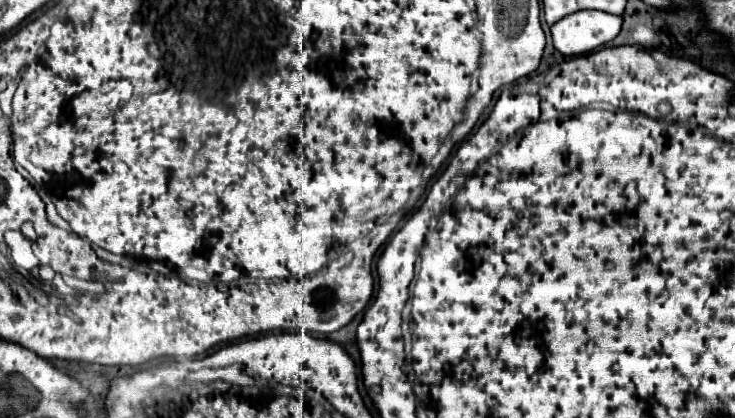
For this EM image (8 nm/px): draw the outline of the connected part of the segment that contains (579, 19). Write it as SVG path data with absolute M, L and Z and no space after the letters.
M578 11L562 21L556 21L552 31L554 47L562 55L590 53L610 43L620 33L622 17L598 11Z

